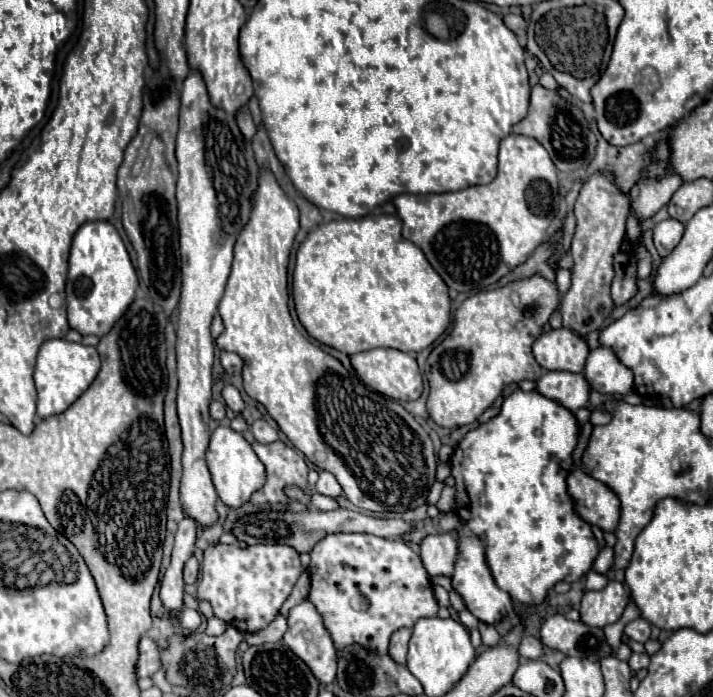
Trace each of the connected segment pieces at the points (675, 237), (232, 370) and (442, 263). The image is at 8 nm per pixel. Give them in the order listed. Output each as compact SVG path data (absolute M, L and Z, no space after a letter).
M667 218L653 228L653 244L655 244L661 258L665 258L679 244L683 230L685 230L683 224L673 218Z
M222 351L220 353L220 362L225 374L229 374L229 376L241 374L241 370L243 370L243 360L235 353Z
M509 134L501 140L499 172L485 188L423 196L399 194L393 202L403 220L403 236L423 250L443 282L457 292L481 292L523 264L543 242L561 198L557 168L547 150L533 138Z

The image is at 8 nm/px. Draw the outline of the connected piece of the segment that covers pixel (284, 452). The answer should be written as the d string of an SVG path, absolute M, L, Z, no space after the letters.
M277 440L273 444L253 442L253 450L267 470L267 484L263 486L263 494L251 496L251 502L255 506L291 502L291 498L283 494L285 486L299 486L301 490L307 488L309 468L295 448Z

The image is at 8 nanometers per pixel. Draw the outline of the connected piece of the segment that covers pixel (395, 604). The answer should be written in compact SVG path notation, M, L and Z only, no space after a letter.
M329 534L315 544L309 556L313 574L307 600L321 614L337 656L353 644L383 656L395 630L413 628L419 618L439 612L421 558L401 540L371 534Z

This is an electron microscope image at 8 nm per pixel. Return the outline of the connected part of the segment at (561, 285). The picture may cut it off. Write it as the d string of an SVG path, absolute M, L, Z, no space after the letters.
M559 268L557 278L555 278L555 286L557 286L557 290L559 290L561 296L569 290L569 284L571 284L571 272L565 270L565 268Z

